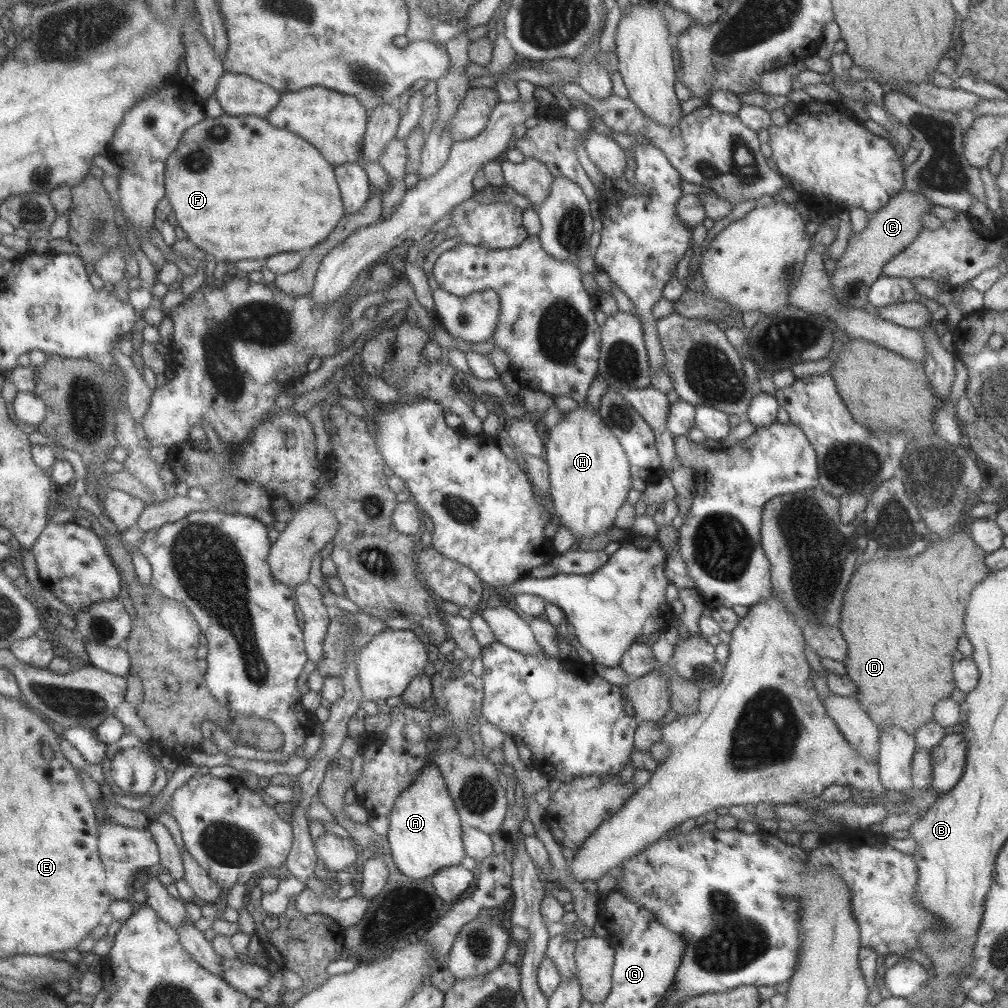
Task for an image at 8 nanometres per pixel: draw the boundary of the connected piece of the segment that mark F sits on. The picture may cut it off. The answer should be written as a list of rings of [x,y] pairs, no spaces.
[[[219,114],[215,118],[205,116],[201,122],[183,131],[180,142],[175,150],[165,159],[165,176],[163,177],[164,196],[174,213],[179,229],[187,235],[186,239],[197,249],[209,255],[216,263],[222,261],[235,262],[239,260],[259,260],[285,251],[298,252],[304,248],[315,247],[323,242],[329,232],[344,216],[344,208],[340,199],[337,181],[334,177],[333,166],[329,164],[321,153],[311,146],[306,140],[289,132],[288,130],[271,126],[263,117],[242,114],[231,116],[230,114]]]

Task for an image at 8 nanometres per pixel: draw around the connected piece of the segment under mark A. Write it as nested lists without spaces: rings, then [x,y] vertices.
[[[429,763],[422,768],[417,779],[399,794],[388,817],[388,830],[384,835],[391,859],[403,876],[415,880],[430,878],[438,870],[460,865],[460,860],[465,857],[462,824],[435,764]]]

